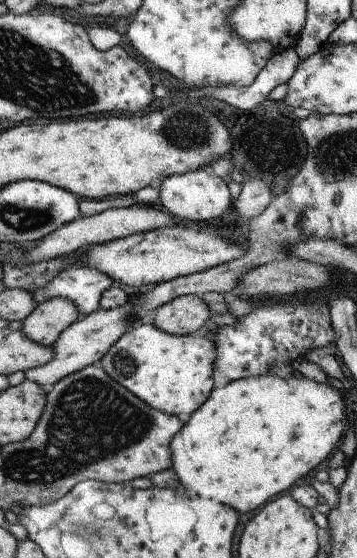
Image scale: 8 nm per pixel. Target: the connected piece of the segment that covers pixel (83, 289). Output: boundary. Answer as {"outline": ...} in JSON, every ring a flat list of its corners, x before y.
{"outline":[[72,265,60,271,46,287,38,287,30,291,30,297,36,305,50,301,50,299,66,299,78,307,80,318,94,313,101,308,102,293,113,285,112,279,102,275,98,269,88,269,82,265]]}

